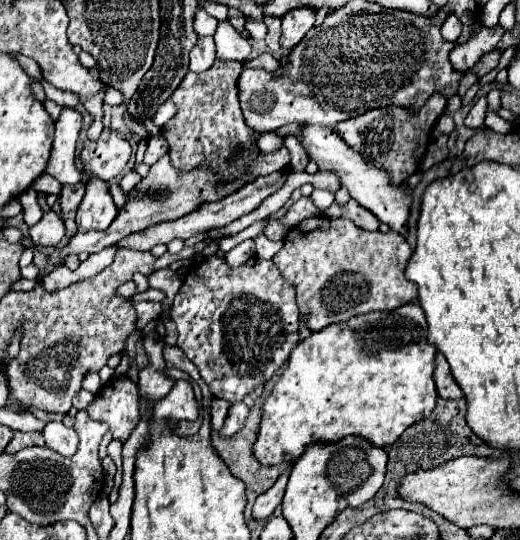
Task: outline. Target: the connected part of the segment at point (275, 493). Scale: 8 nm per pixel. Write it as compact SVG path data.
M291 468L285 470L285 472L279 476L279 480L275 482L273 488L269 488L269 490L263 492L261 496L257 496L257 500L255 500L255 504L253 504L253 512L251 512L255 520L265 520L265 518L269 518L269 516L273 514L273 510L281 504L283 494L285 494L285 484L287 484L289 472L291 472Z

